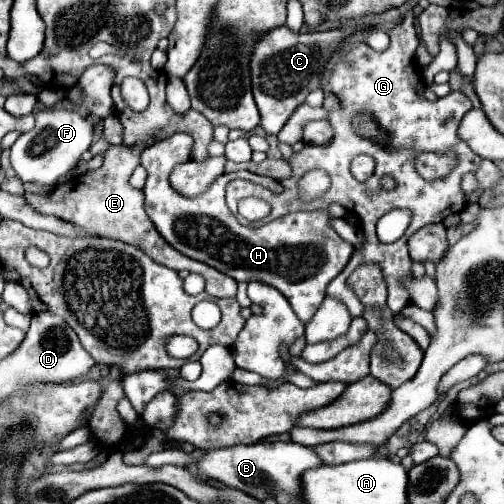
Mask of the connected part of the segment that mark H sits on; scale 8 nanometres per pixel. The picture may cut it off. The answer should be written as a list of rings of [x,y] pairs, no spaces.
[[[176,133],[170,139],[164,139],[145,149],[141,155],[140,163],[148,171],[148,179],[142,189],[146,197],[144,209],[156,231],[182,255],[202,261],[236,281],[262,281],[276,287],[288,299],[298,319],[302,323],[308,323],[320,307],[328,283],[350,261],[354,253],[352,245],[348,245],[340,235],[336,235],[330,225],[330,213],[324,209],[288,213],[258,229],[240,225],[226,205],[226,185],[232,179],[242,177],[260,185],[282,187],[272,177],[256,175],[250,171],[236,171],[220,175],[210,185],[210,189],[196,199],[182,197],[168,185],[168,173],[172,173],[176,163],[188,161],[188,151],[192,149],[192,143],[192,137]]]

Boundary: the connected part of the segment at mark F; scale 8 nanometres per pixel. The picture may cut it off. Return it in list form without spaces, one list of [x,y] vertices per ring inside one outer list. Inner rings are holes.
[[[44,107],[38,109],[36,125],[32,131],[20,133],[16,143],[10,149],[10,163],[20,177],[22,183],[38,183],[38,185],[54,185],[58,177],[70,173],[84,151],[92,145],[94,123],[88,117],[82,117],[74,109],[56,109]]]

